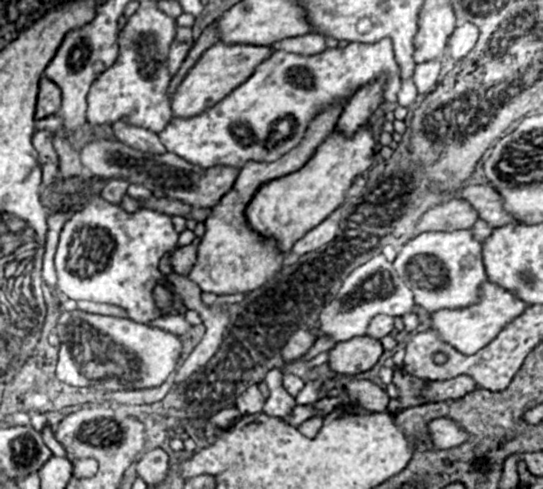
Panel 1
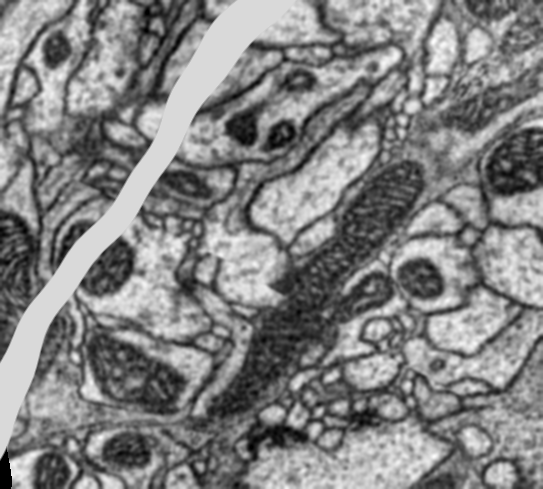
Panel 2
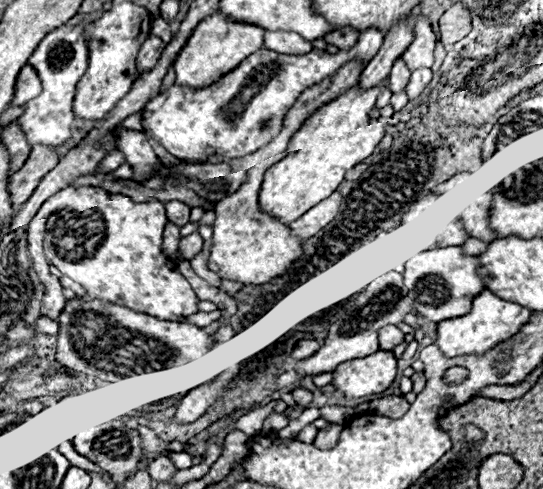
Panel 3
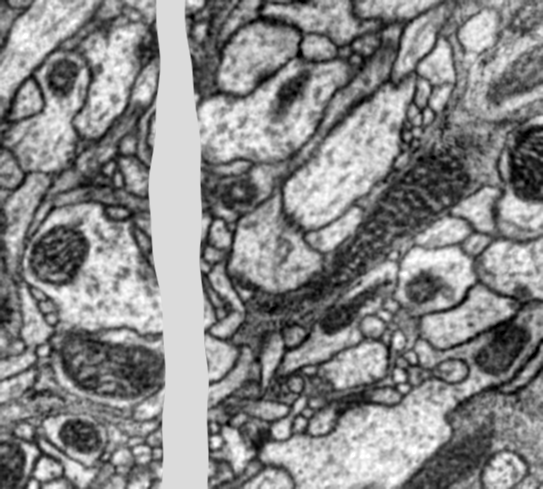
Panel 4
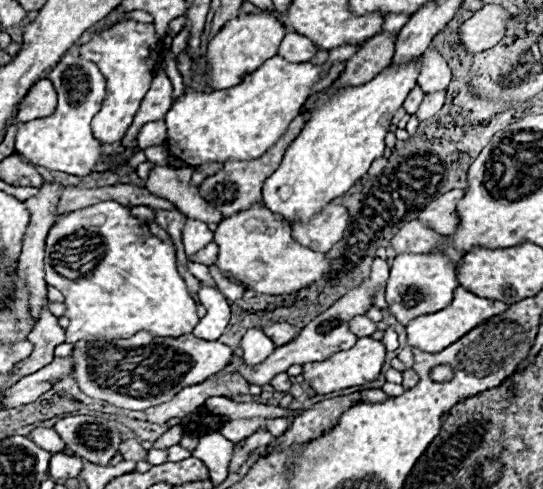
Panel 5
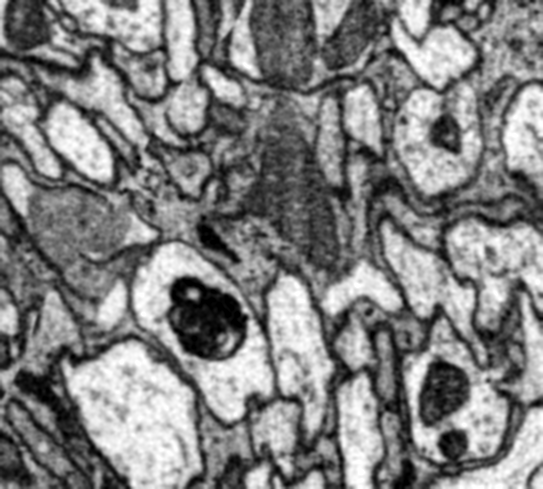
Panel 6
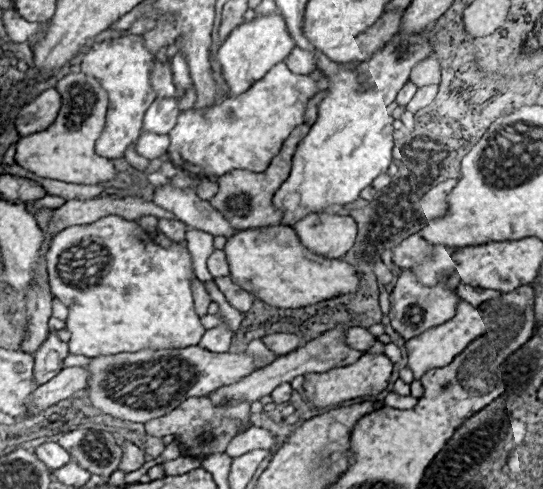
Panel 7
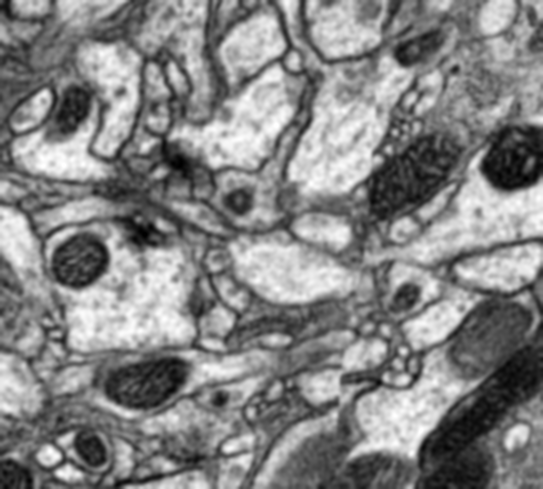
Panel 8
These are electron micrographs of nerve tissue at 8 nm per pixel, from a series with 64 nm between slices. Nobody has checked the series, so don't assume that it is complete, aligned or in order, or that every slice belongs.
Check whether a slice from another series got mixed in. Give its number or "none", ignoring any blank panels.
6

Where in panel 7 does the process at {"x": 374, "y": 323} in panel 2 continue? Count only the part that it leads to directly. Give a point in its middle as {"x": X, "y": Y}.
{"x": 360, "y": 339}

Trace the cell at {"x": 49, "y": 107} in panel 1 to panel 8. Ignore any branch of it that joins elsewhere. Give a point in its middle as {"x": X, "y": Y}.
{"x": 32, "y": 111}

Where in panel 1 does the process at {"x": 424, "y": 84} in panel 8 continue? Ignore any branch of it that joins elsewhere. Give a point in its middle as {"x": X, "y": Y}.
{"x": 437, "y": 22}

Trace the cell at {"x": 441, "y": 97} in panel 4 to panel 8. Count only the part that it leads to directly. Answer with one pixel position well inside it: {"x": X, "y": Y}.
{"x": 428, "y": 103}

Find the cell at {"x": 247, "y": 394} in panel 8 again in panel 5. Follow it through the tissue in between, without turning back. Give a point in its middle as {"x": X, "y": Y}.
{"x": 327, "y": 336}

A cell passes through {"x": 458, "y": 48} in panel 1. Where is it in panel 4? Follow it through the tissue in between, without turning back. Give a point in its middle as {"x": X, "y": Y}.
{"x": 483, "y": 32}

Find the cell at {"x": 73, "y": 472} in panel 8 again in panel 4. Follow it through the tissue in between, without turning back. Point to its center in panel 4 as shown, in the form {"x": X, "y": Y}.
{"x": 47, "y": 470}

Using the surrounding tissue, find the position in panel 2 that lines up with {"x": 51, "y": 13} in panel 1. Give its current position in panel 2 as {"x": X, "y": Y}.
{"x": 28, "y": 0}

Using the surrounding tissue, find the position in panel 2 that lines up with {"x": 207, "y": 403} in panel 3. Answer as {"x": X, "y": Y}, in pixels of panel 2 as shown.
{"x": 217, "y": 411}

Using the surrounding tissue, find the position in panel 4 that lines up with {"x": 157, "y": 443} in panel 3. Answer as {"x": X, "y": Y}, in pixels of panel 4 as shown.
{"x": 124, "y": 435}

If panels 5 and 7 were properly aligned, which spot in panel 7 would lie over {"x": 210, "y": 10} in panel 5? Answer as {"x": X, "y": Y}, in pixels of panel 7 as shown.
{"x": 215, "y": 22}

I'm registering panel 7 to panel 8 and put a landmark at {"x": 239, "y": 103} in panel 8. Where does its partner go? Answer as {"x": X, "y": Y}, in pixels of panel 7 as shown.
{"x": 245, "y": 105}

